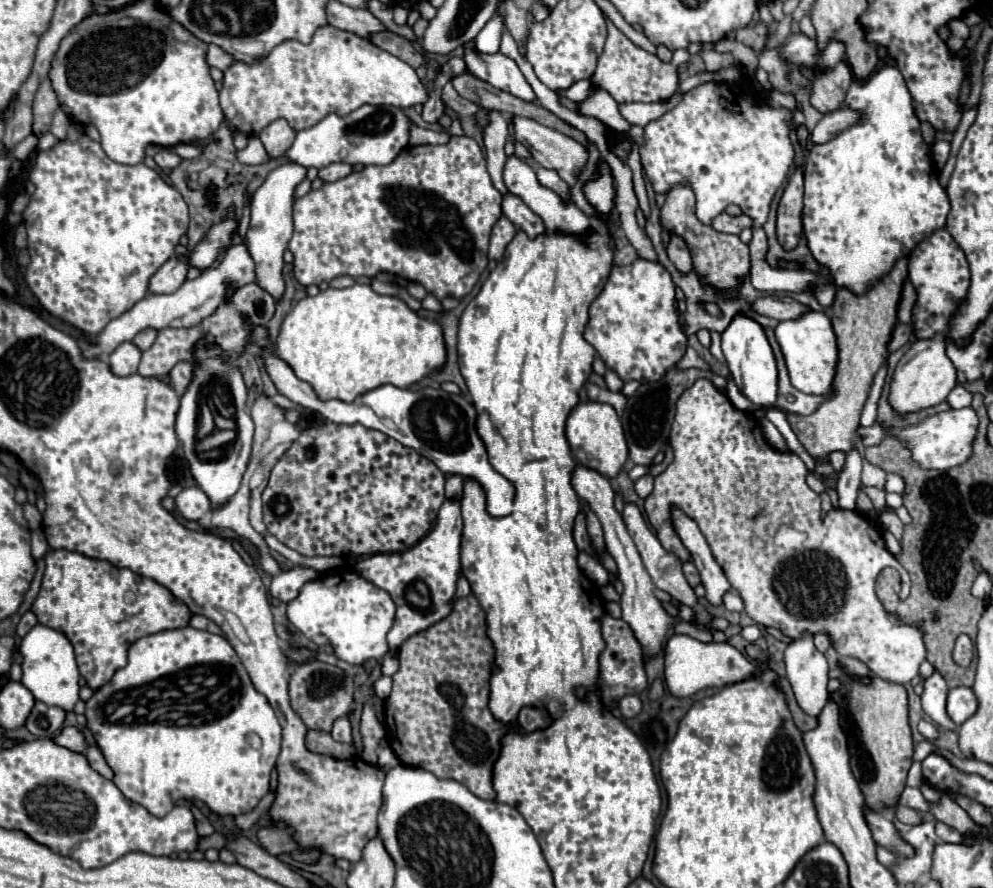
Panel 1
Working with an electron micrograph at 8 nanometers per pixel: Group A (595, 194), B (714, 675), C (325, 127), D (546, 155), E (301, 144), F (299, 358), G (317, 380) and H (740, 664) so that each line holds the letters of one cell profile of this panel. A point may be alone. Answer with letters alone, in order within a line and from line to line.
A
B H
C E
D
F G

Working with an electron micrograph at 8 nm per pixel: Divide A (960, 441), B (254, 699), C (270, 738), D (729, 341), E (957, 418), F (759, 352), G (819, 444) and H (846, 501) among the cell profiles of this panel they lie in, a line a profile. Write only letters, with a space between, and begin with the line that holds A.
A E
B C
D F
G
H

